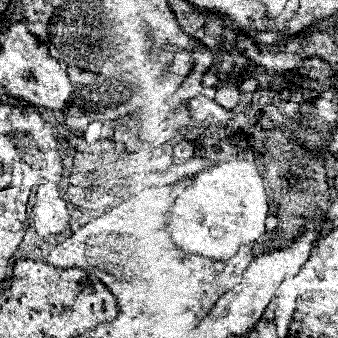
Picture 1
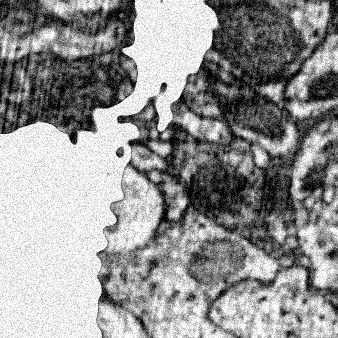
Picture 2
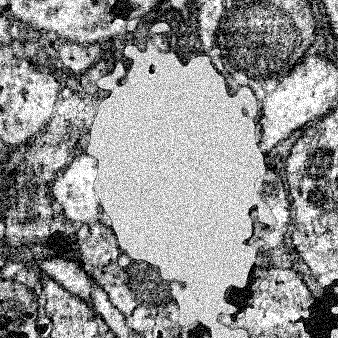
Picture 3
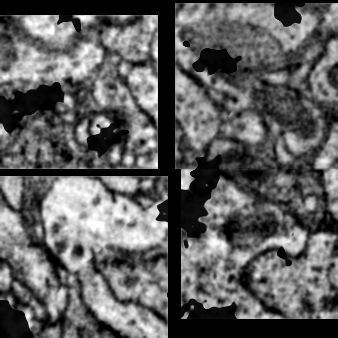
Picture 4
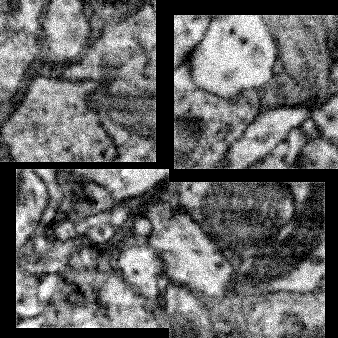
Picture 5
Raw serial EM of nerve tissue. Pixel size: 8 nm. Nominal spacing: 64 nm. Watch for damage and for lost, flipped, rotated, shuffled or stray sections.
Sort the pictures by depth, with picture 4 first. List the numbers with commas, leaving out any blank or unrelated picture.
4, 2, 1, 5, 3

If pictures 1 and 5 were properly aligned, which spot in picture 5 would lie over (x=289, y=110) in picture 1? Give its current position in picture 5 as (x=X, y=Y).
(x=139, y=270)

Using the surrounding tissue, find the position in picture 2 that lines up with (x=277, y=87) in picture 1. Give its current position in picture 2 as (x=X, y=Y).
(x=77, y=80)

